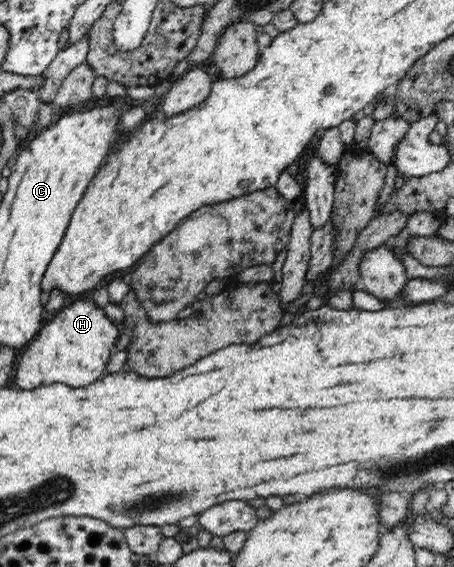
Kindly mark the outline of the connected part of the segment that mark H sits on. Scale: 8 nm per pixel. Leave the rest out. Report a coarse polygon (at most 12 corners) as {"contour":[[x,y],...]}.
{"contour":[[87,296],[22,351],[16,388],[87,387],[122,331]]}

